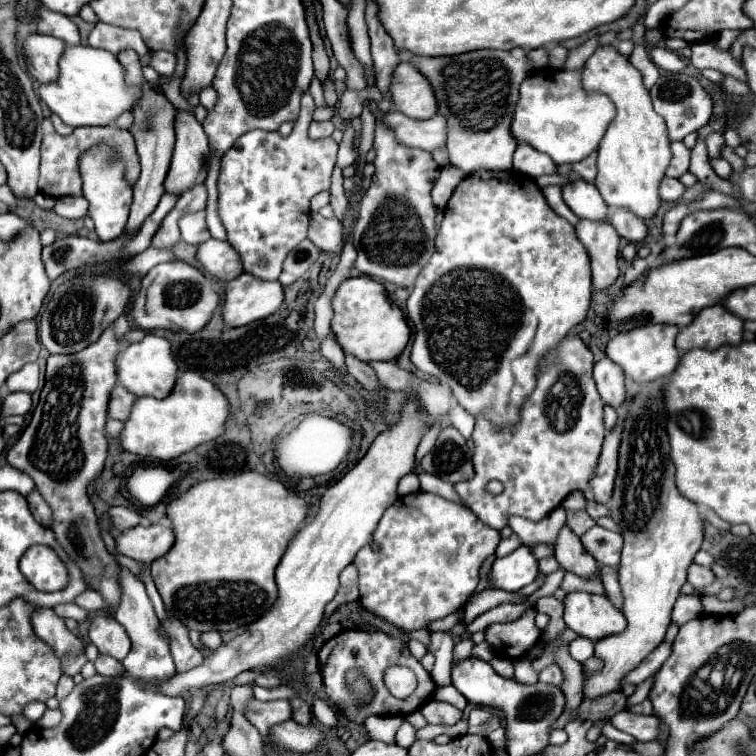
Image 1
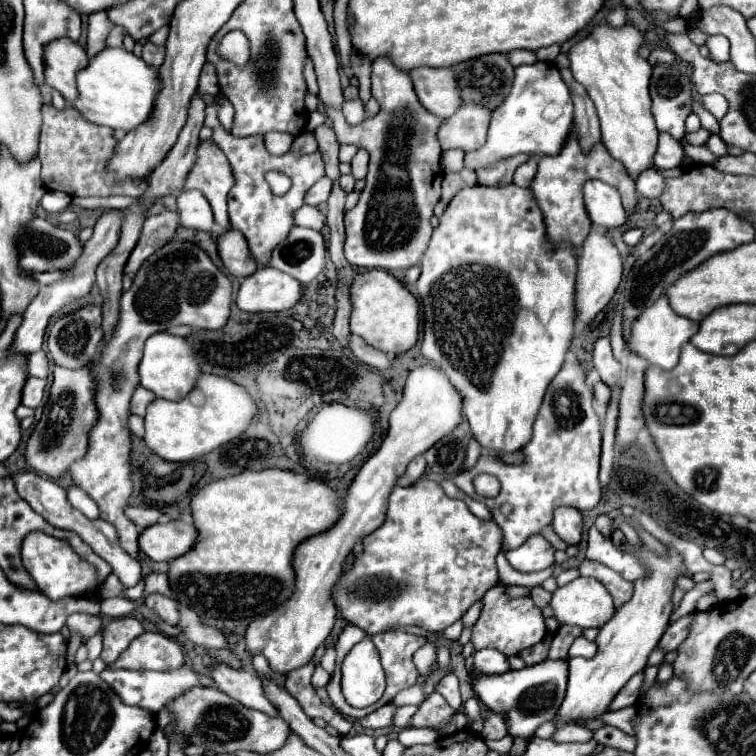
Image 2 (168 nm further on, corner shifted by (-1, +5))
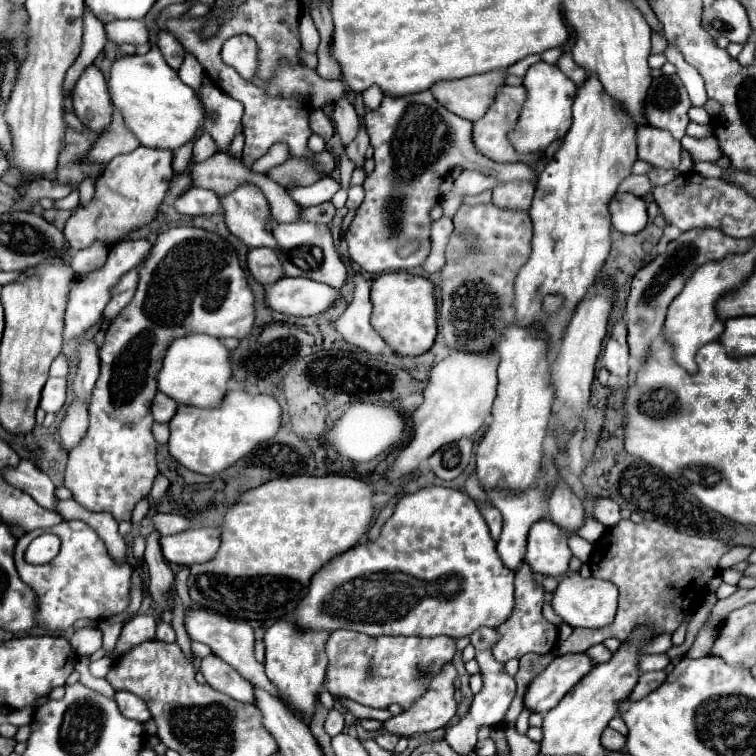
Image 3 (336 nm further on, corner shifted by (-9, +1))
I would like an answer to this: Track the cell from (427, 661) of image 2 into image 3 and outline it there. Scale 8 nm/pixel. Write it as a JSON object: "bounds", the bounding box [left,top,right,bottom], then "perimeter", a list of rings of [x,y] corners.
{"bounds":[382,664,456,736],"perimeter":[[[446,664],[444,670],[430,682],[428,692],[410,710],[386,720],[382,730],[396,736],[412,736],[416,732],[430,732],[446,726],[456,714],[456,678],[456,668],[452,664]]]}

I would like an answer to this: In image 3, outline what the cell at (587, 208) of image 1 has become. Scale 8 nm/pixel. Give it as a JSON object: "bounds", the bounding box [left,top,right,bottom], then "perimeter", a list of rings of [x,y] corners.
{"bounds":[610,194,648,234],"perimeter":[[[618,194],[610,202],[612,226],[624,234],[640,232],[648,222],[646,202],[644,198],[636,198],[634,194]]]}

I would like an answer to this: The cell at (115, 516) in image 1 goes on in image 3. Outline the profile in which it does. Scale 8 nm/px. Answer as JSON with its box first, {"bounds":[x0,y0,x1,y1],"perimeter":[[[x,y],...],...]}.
{"bounds":[152,514,192,536],"perimeter":[[[156,514],[156,516],[152,516],[152,520],[154,520],[154,524],[162,536],[180,534],[192,526],[188,518],[178,516],[178,514]]]}

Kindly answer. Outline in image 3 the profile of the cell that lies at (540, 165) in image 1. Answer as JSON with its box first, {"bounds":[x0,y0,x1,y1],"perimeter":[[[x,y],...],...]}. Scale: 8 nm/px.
{"bounds":[492,182,534,210],"perimeter":[[[510,182],[494,188],[492,204],[504,210],[530,210],[530,202],[534,196],[534,186],[528,182]]]}

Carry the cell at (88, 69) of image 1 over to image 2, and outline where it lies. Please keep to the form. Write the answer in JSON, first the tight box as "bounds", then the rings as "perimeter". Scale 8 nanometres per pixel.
{"bounds":[72,48,158,130],"perimeter":[[[104,48],[98,52],[94,58],[90,58],[88,66],[84,70],[76,72],[76,88],[78,88],[78,98],[72,102],[88,122],[96,122],[98,126],[108,126],[112,130],[122,128],[122,130],[132,130],[144,120],[148,120],[152,112],[152,102],[158,92],[158,74],[152,70],[142,58],[134,56],[132,52],[126,52],[124,48]]]}

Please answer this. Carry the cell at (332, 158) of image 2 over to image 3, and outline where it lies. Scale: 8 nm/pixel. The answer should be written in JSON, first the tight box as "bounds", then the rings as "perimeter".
{"bounds":[310,108,334,138],"perimeter":[[[320,108],[310,110],[310,128],[314,134],[318,134],[322,138],[330,138],[334,134],[334,126],[332,126],[330,118]]]}

